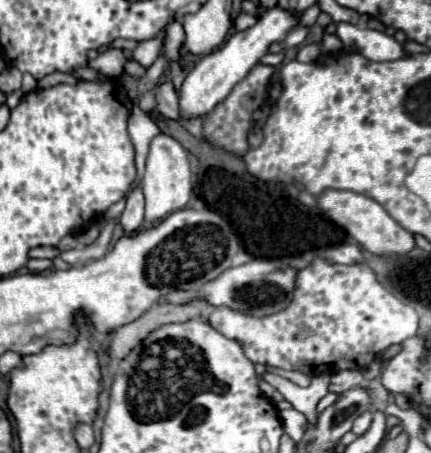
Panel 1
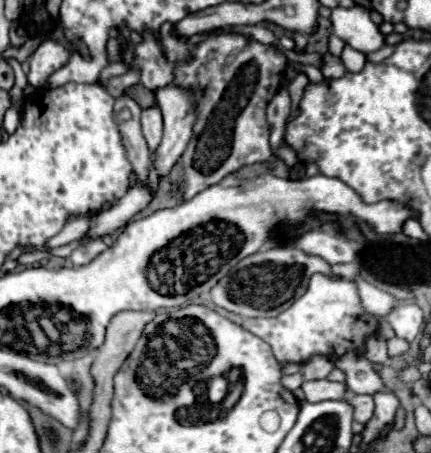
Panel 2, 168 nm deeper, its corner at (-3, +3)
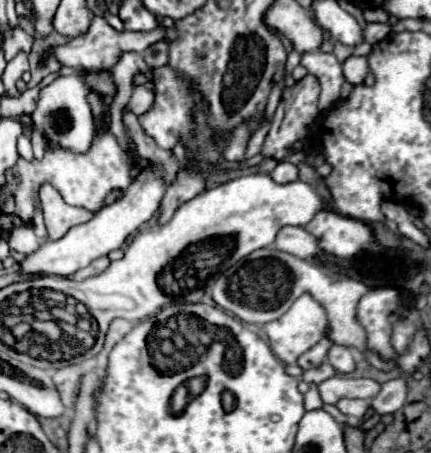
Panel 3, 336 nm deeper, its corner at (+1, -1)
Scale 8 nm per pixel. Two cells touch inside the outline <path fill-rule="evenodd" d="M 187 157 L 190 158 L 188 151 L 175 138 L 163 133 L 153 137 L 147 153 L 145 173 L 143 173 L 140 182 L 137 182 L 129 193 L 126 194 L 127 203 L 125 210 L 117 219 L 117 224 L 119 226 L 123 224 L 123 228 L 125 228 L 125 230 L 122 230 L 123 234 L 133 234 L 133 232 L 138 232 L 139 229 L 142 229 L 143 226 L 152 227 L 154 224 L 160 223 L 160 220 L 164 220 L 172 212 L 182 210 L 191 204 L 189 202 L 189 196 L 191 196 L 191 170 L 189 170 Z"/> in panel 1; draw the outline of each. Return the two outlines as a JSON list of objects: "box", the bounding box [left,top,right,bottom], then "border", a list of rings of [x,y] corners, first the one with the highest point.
[{"box":[140,134,191,227],"border":[[[157,134],[157,136],[154,136],[151,140],[147,153],[145,173],[143,173],[143,177],[140,180],[145,202],[144,226],[152,227],[154,224],[160,223],[160,220],[164,220],[164,218],[172,214],[172,212],[182,210],[191,204],[191,202],[189,202],[189,196],[191,196],[191,170],[189,170],[187,157],[190,158],[190,155],[188,151],[183,148],[183,145],[175,140],[175,138],[167,136],[167,134]]]},{"box":[117,182,144,235],"border":[[[137,182],[134,187],[126,194],[126,206],[124,212],[117,219],[117,224],[121,226],[123,234],[130,235],[138,232],[144,226],[144,193],[142,191],[142,183]]]}]

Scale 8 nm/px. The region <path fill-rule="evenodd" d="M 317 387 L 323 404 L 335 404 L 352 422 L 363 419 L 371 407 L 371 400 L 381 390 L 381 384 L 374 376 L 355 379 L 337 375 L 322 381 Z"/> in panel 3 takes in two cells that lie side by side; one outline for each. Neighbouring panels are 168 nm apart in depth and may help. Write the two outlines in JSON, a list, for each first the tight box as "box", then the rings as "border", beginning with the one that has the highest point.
[{"box":[317,375,381,405],"border":[[[337,375],[322,381],[317,387],[323,404],[332,405],[344,397],[372,400],[381,390],[381,384],[374,376],[355,379]]]},{"box":[335,397,371,422],"border":[[[344,397],[338,400],[335,405],[341,413],[351,418],[352,422],[358,422],[363,419],[367,409],[371,407],[371,400]]]}]

